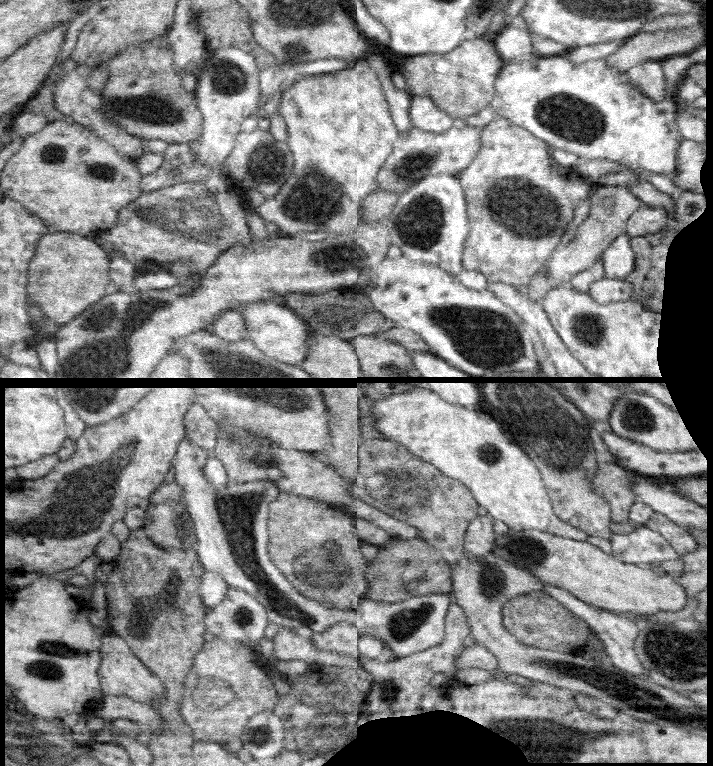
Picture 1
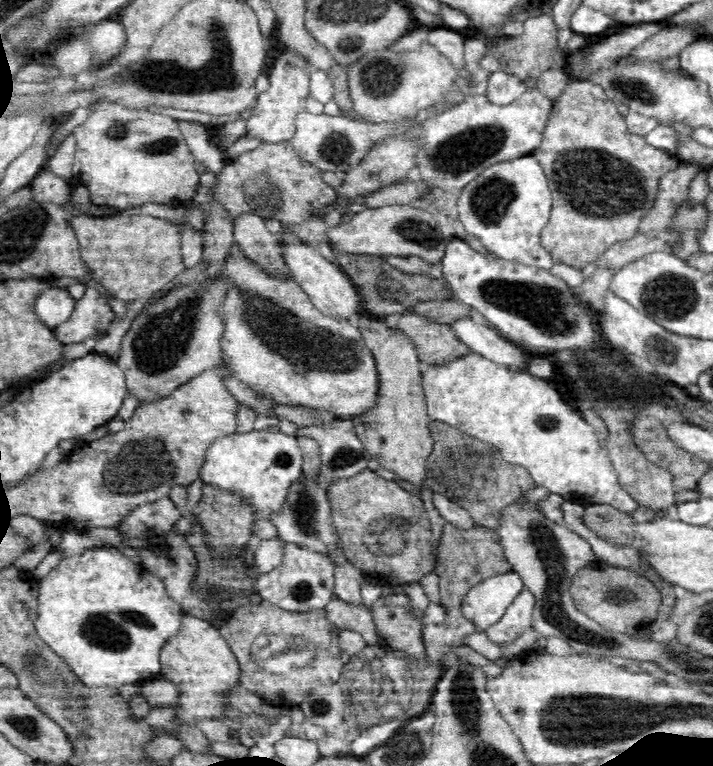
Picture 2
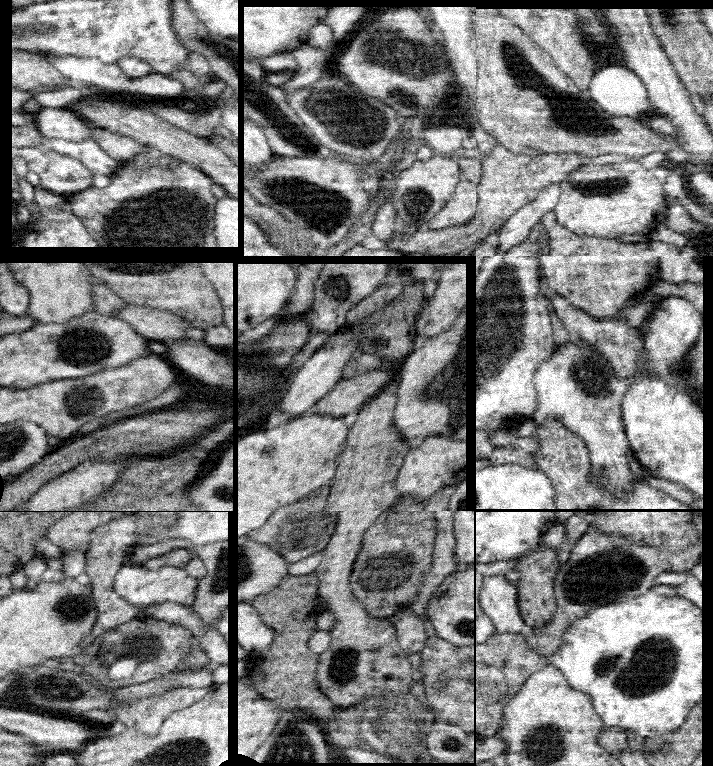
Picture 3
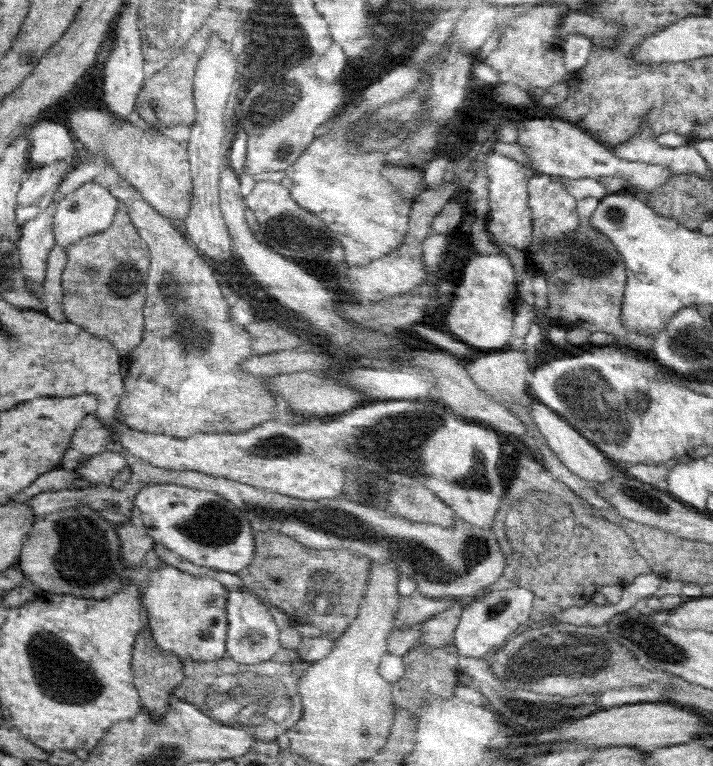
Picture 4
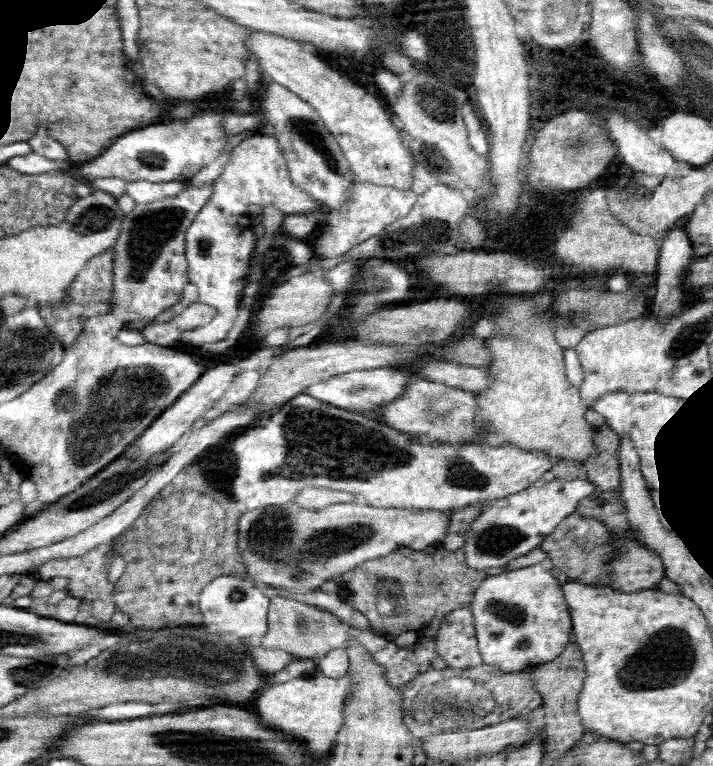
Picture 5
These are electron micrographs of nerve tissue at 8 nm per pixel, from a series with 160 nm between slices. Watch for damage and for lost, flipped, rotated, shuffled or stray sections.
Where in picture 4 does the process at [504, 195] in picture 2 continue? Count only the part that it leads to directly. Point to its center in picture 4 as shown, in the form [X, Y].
[483, 310]

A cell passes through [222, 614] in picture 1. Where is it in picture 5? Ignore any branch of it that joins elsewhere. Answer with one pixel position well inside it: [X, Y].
[457, 643]

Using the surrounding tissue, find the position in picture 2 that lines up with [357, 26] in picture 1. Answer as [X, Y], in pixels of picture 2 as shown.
[427, 7]

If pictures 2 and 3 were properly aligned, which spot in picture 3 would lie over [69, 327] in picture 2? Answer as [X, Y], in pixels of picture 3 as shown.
[678, 341]

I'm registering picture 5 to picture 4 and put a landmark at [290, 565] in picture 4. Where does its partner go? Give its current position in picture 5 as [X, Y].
[421, 570]

